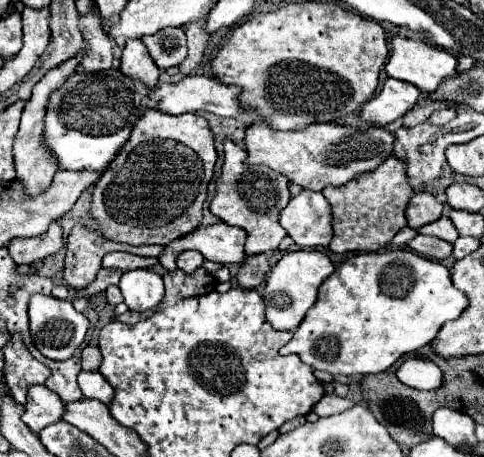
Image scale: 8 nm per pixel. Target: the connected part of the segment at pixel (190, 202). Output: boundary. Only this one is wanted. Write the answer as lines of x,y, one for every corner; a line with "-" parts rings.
147,111
131,131
127,147
119,151
119,159
107,167
103,177
93,187
89,215
101,227
109,241
139,245
169,245
171,241
195,231
203,219
203,203
207,199
207,185
213,179
217,151
213,133
205,117
197,113
165,115
161,111

